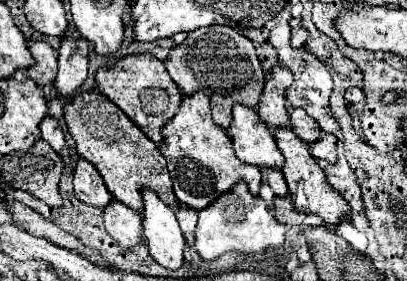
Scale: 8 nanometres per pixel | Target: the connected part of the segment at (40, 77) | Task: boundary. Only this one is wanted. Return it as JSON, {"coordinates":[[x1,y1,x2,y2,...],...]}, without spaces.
{"coordinates":[[34,41,34,43,28,43,28,47,36,59,36,65,28,69,28,75,38,85,52,83,56,77,56,51,46,41]]}

